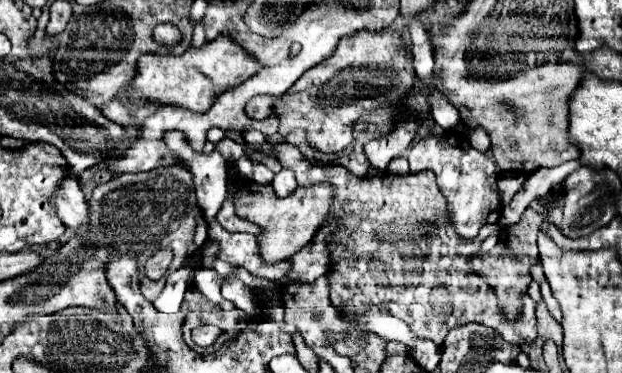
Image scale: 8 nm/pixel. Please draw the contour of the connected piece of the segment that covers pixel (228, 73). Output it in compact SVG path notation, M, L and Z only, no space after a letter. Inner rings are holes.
M219 37L213 43L205 43L203 49L193 49L181 57L159 57L159 55L141 55L135 63L135 77L131 89L127 91L129 103L135 107L147 105L173 105L183 107L195 113L205 113L217 95L229 87L237 87L241 81L249 79L261 65L243 51L237 43L227 37Z

